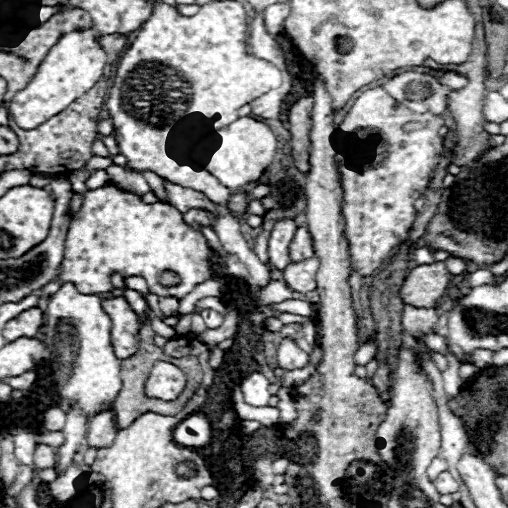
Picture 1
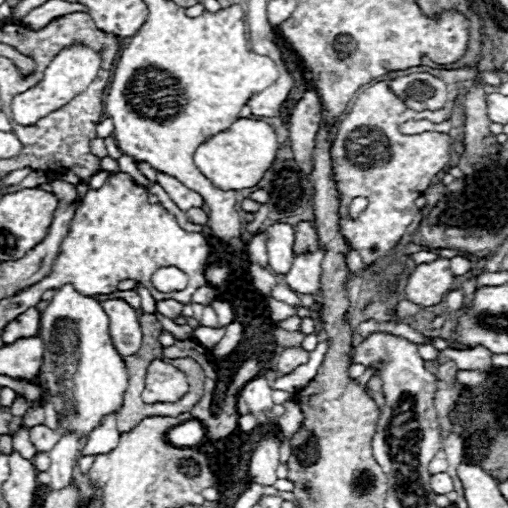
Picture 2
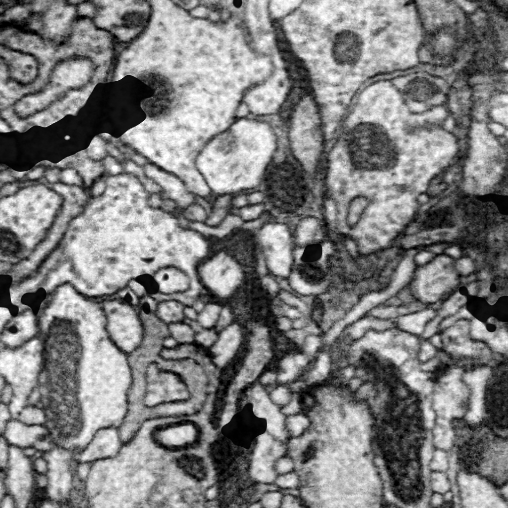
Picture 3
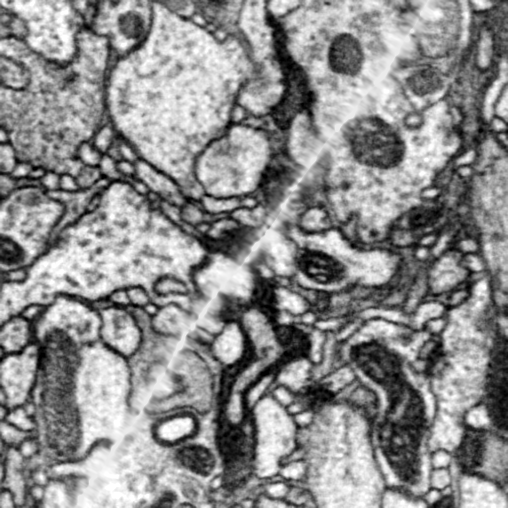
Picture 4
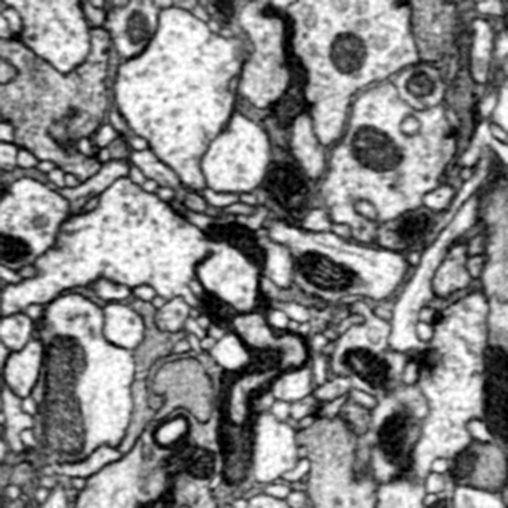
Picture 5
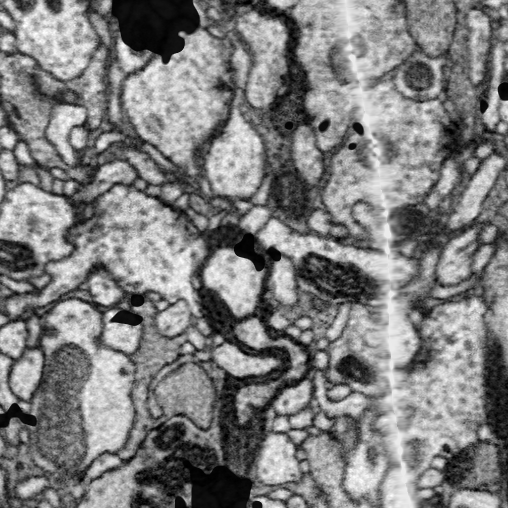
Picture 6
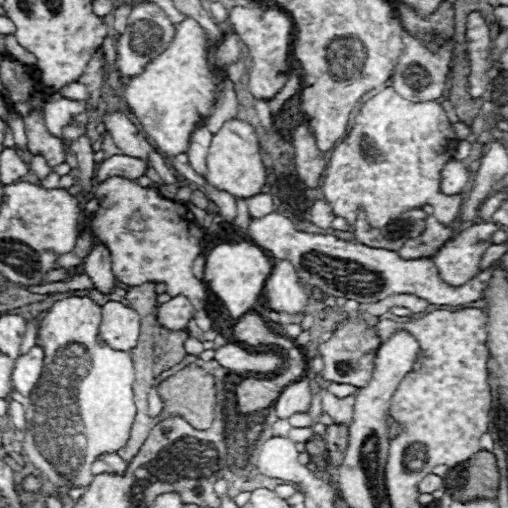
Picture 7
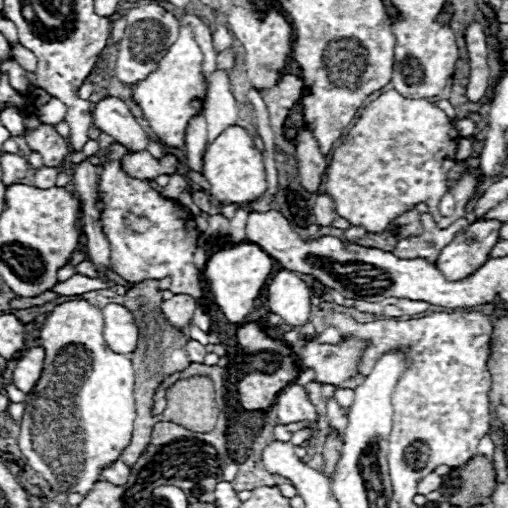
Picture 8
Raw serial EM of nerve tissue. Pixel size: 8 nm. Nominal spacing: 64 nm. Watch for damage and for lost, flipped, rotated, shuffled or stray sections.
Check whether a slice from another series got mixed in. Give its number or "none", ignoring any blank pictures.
none

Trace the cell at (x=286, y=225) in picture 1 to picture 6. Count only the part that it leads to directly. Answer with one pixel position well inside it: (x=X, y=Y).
(x=282, y=279)

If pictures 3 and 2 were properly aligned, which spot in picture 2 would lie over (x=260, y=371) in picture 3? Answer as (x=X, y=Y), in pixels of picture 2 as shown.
(x=260, y=371)

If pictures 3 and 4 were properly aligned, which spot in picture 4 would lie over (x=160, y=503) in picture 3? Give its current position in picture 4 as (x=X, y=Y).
(x=163, y=498)

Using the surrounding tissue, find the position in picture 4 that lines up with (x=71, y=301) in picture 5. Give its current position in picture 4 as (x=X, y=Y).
(x=68, y=306)

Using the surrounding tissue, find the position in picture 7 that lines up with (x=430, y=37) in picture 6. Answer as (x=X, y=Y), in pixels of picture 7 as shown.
(x=430, y=42)

